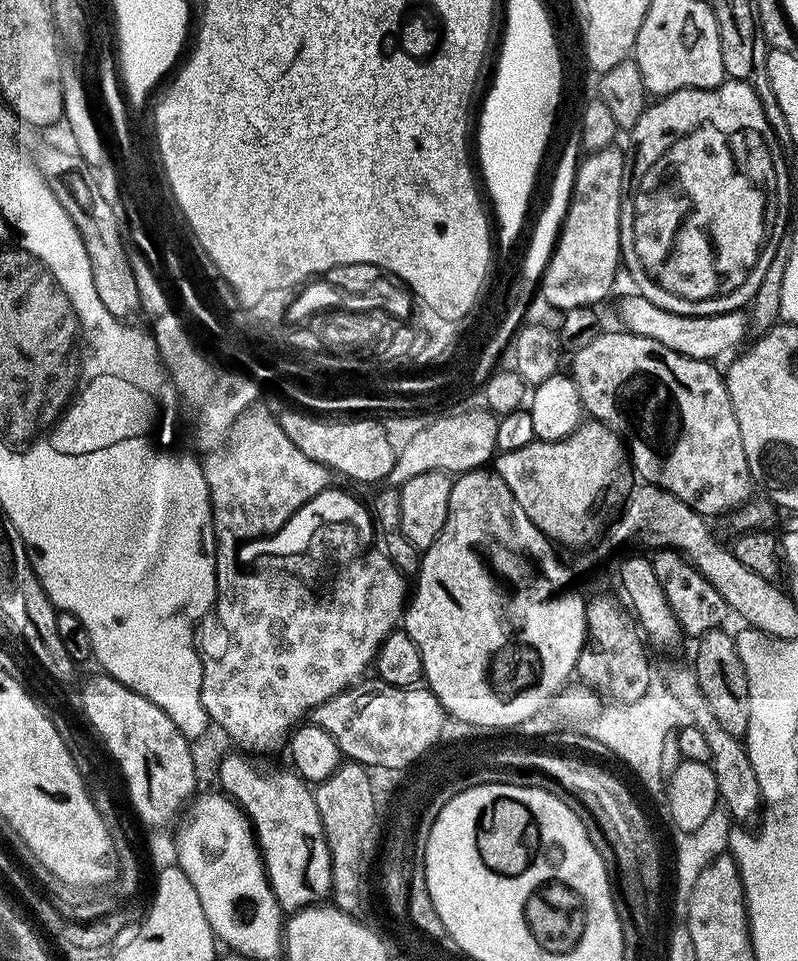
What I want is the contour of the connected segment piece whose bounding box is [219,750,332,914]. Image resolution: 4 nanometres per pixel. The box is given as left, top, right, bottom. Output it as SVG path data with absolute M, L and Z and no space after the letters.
M232 750L229 756L222 757L219 787L248 815L256 834L256 845L260 847L264 872L274 890L274 898L278 898L278 906L285 913L291 914L307 908L309 904L327 901L332 890L332 863L313 789L295 771L267 772L264 768L255 768L247 759L251 760L240 750Z

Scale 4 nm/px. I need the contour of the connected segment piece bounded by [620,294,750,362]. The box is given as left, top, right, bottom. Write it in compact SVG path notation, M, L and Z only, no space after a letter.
M631 295L620 304L620 320L624 323L621 325L642 338L654 338L654 342L662 342L662 346L670 346L670 350L683 356L715 361L715 356L724 356L731 348L739 349L739 344L743 342L748 328L750 329L749 317L743 311L717 316L683 316L654 306L654 302L650 302L645 296Z

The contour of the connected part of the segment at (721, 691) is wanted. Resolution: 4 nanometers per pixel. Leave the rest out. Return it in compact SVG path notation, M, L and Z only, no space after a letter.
M719 627L699 637L692 668L697 676L699 688L710 706L710 711L716 717L716 721L720 723L727 734L741 739L747 735L749 728L749 682L746 678L745 668L742 666L735 637L730 632L728 634L724 631L725 629Z

